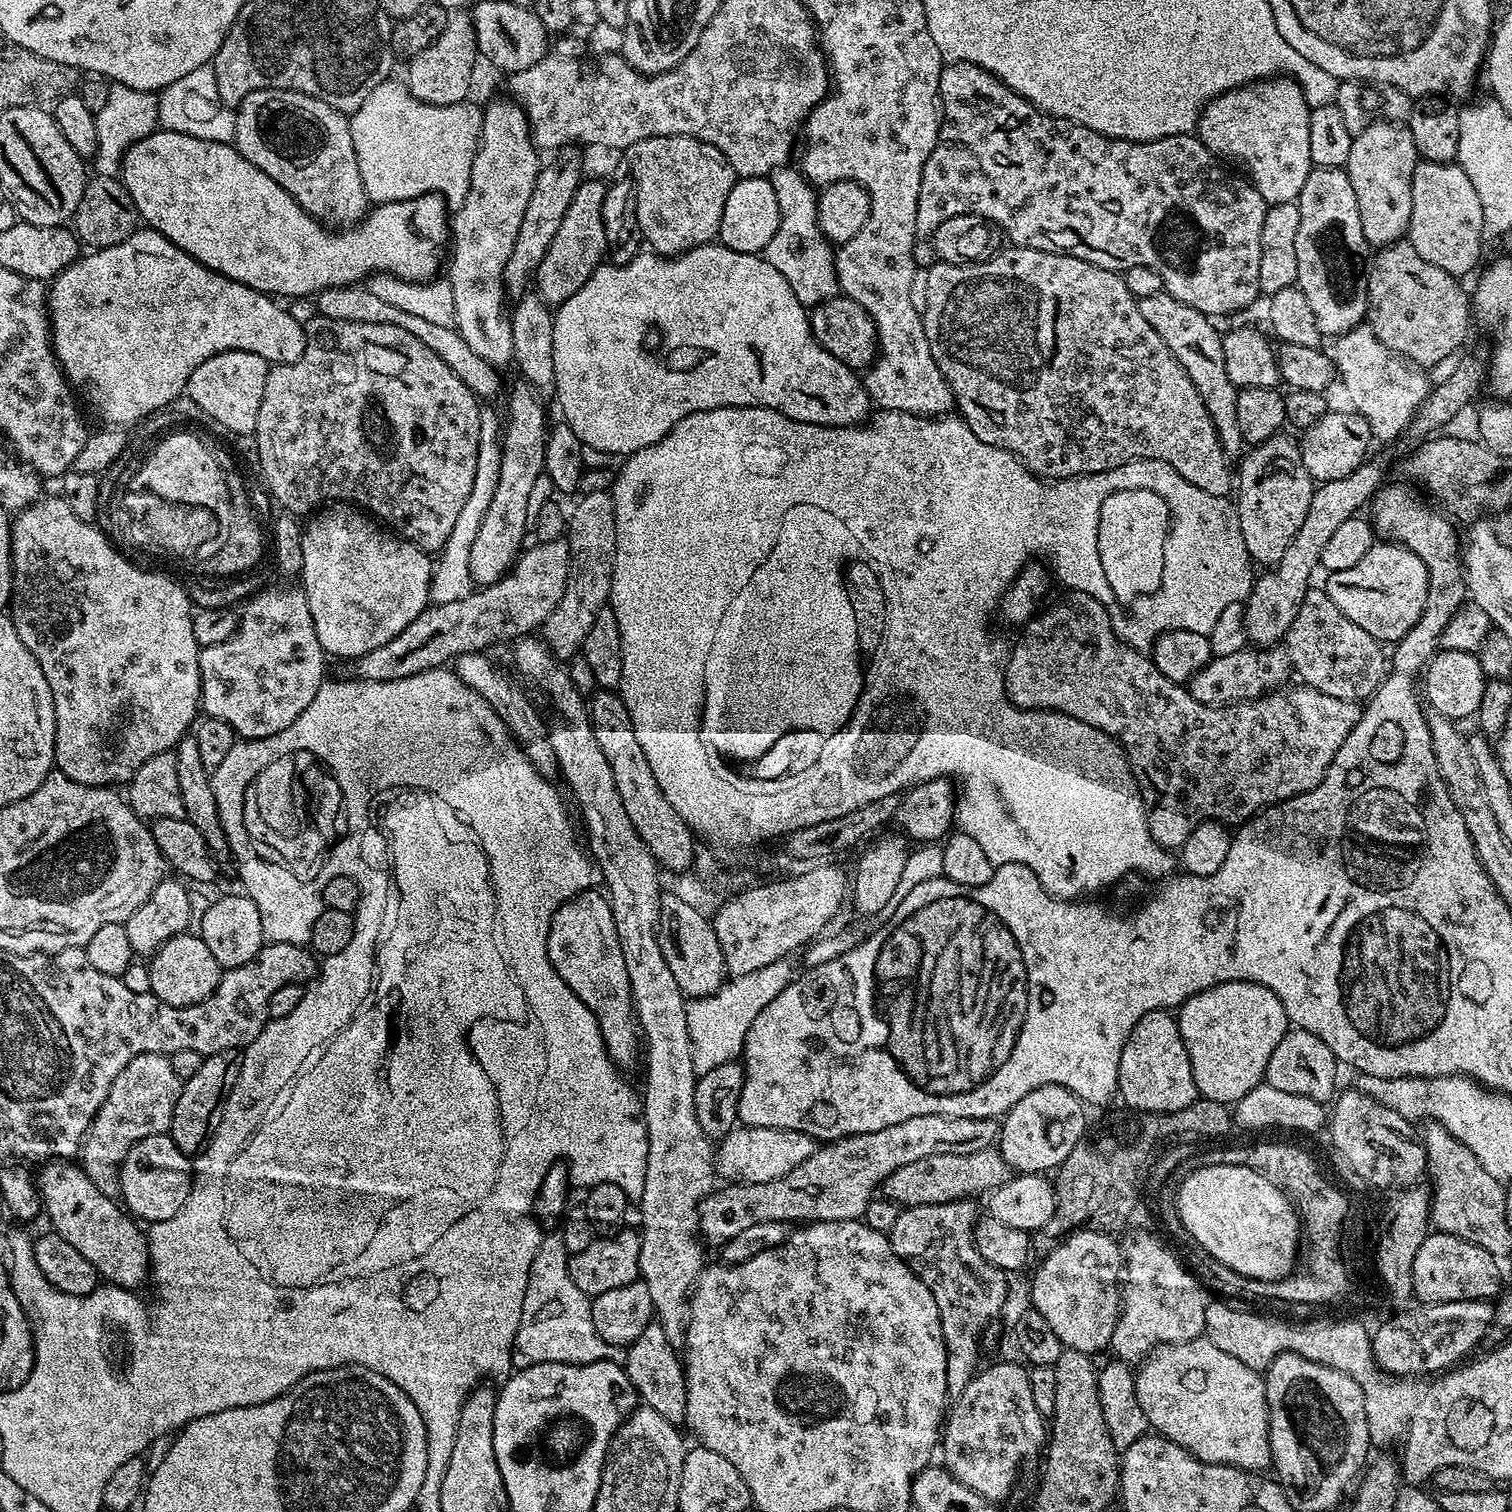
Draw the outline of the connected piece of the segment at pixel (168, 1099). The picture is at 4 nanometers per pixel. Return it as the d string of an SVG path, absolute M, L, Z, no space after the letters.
M162 1052L138 1054L138 1058L131 1060L126 1070L114 1078L106 1102L102 1102L84 1135L84 1146L78 1157L90 1182L94 1182L102 1194L115 1197L119 1193L120 1163L138 1141L167 1133L170 1118L174 1118L181 1083L178 1074L174 1074L171 1059Z

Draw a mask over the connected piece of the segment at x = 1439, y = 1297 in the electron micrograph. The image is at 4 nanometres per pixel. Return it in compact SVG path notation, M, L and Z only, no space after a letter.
M1433 1231L1422 1242L1414 1257L1413 1297L1420 1304L1459 1300L1491 1301L1499 1297L1502 1291L1500 1268L1496 1264L1499 1264L1497 1257L1482 1250L1482 1246L1474 1246L1474 1242L1466 1242L1454 1234Z

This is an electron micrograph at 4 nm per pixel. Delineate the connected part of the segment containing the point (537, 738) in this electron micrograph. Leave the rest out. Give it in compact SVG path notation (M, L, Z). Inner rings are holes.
M484 652L462 654L454 661L456 676L462 678L462 682L466 682L466 686L470 686L475 692L482 694L482 698L486 698L486 702L490 702L490 706L498 714L498 718L502 718L502 722L508 727L508 733L514 737L521 750L526 754L526 758L530 758L530 762L538 772L549 778L555 777L558 765L554 746L550 744L548 737L549 725L540 717L540 712L532 705L531 698L520 689L521 681L511 671L508 673L506 669L499 668L488 656L491 655Z

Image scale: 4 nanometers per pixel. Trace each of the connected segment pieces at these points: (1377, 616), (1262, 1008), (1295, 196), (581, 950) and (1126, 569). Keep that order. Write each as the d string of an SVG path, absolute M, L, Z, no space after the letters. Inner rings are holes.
M1374 542L1350 570L1327 573L1328 581L1322 584L1324 593L1366 634L1381 642L1395 642L1403 638L1422 618L1428 593L1428 567L1410 549L1395 542Z
M1241 980L1194 994L1180 1005L1178 1023L1186 1054L1190 1054L1197 1093L1205 1100L1229 1106L1262 1083L1270 1054L1290 1030L1286 1006L1282 1006L1278 994L1261 984Z
M1277 74L1271 78L1253 80L1251 84L1242 84L1231 88L1213 100L1200 113L1200 120L1194 129L1195 135L1213 154L1213 157L1233 156L1248 167L1250 183L1269 206L1290 204L1299 201L1302 186L1314 167L1310 158L1310 114L1304 91L1290 76Z
M600 890L580 892L574 898L567 900L560 909L552 915L550 934L548 935L548 953L554 970L570 986L574 994L578 994L581 1002L596 1016L604 1045L612 1063L621 1070L627 1070L632 1063L637 1063L636 1044L638 1048L638 1021L632 1006L632 991L630 978L626 974L626 958L622 958L622 942L618 942L618 926L614 926L612 901Z
M1148 490L1116 491L1108 495L1099 511L1098 550L1100 570L1108 590L1114 594L1120 624L1132 620L1140 600L1164 592L1165 540L1171 528L1171 512L1157 492Z

